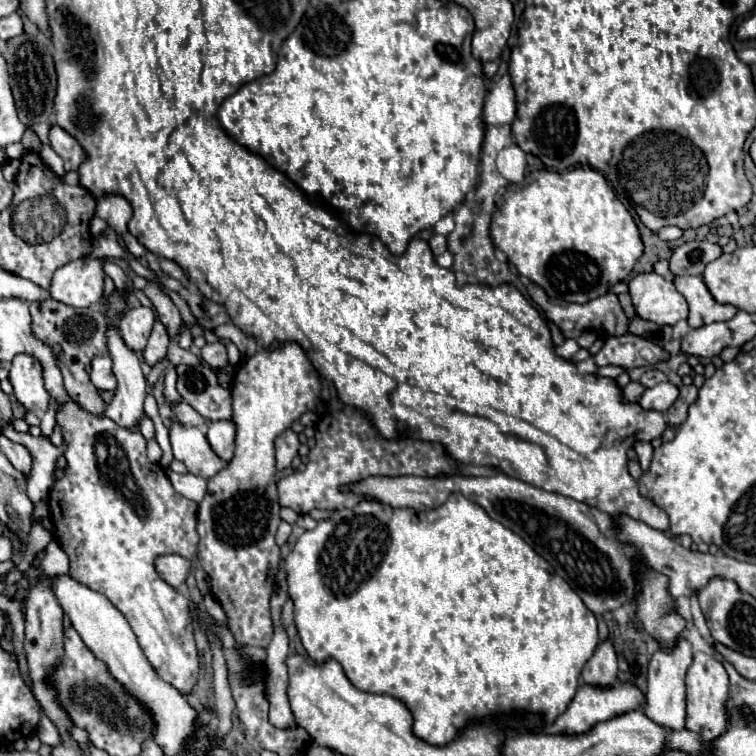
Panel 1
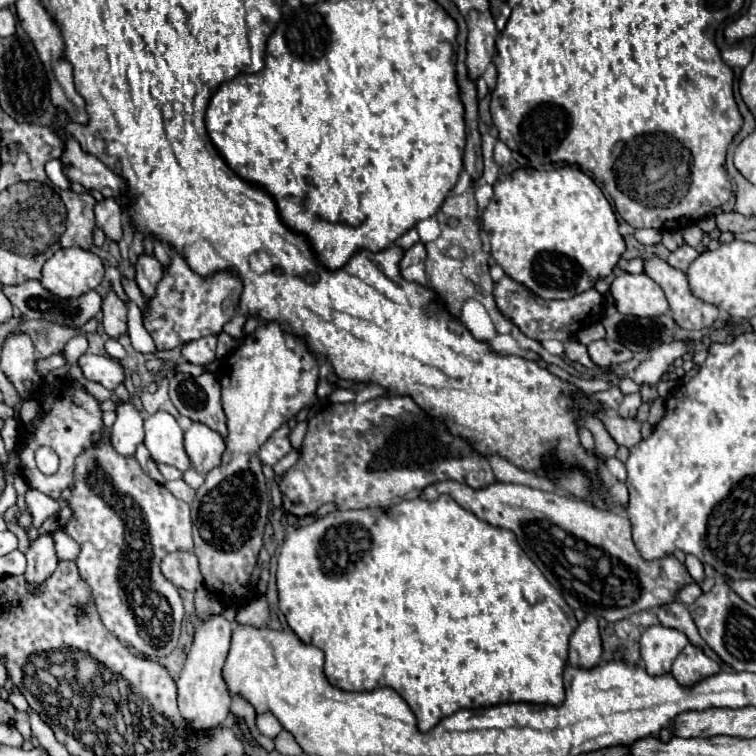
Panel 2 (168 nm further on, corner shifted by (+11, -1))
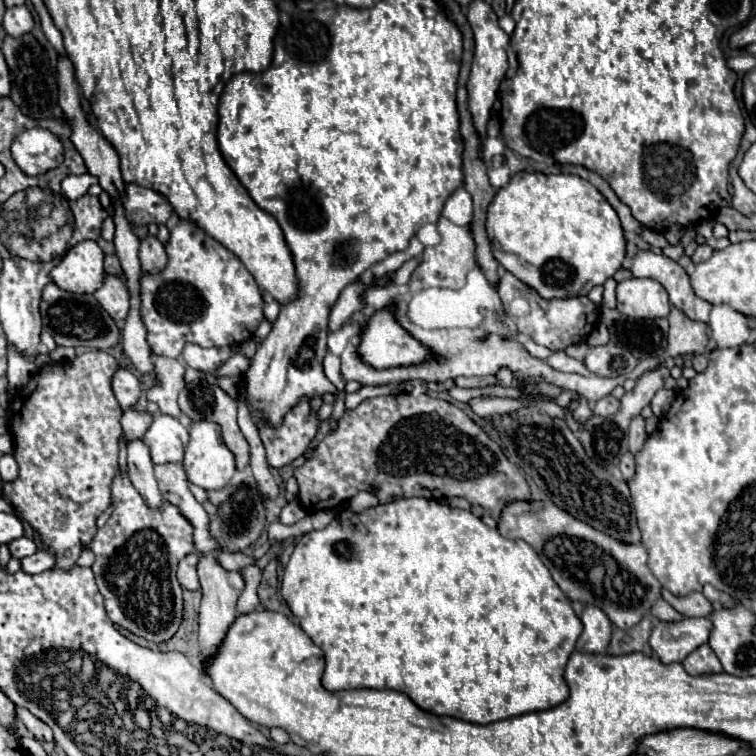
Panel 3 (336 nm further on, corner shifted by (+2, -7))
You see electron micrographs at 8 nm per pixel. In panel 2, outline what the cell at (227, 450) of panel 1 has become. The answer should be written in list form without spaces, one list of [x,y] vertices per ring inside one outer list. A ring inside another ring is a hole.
[[[193,422],[193,426],[185,432],[185,452],[197,470],[209,472],[215,468],[221,462],[223,450],[223,436],[201,422]]]

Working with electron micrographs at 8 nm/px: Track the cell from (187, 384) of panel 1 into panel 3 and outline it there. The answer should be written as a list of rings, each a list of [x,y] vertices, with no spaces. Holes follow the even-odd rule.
[[[198,380],[198,382],[186,384],[186,388],[180,392],[178,404],[180,404],[180,410],[186,412],[192,420],[210,420],[210,422],[216,422],[216,424],[222,426],[224,442],[234,452],[234,456],[236,456],[236,468],[238,470],[244,470],[250,464],[250,448],[248,448],[248,442],[242,436],[242,432],[238,428],[238,422],[236,422],[236,402],[226,392],[222,392],[214,384]]]

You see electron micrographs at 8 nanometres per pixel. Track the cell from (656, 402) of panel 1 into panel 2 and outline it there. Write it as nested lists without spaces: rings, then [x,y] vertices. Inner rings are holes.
[[[627,394],[625,400],[621,402],[619,416],[623,418],[633,418],[637,414],[637,408],[641,406],[641,394]]]

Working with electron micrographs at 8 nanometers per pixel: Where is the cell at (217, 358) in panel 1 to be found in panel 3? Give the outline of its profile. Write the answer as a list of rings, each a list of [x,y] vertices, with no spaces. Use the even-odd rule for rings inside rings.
[[[186,344],[184,346],[184,360],[190,368],[196,368],[196,370],[202,370],[202,372],[212,372],[216,366],[220,366],[230,354],[232,350],[220,350],[220,348],[202,348],[198,344]]]

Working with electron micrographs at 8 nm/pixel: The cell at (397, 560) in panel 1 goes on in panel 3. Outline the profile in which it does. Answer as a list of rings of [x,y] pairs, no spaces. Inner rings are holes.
[[[400,498],[388,504],[368,508],[348,520],[334,518],[322,530],[304,534],[298,540],[286,564],[280,592],[292,614],[300,620],[302,630],[318,648],[324,648],[326,668],[322,676],[322,686],[330,692],[354,688],[382,690],[386,686],[392,690],[402,690],[414,702],[418,702],[422,710],[430,710],[432,714],[450,714],[452,718],[462,718],[474,724],[490,724],[534,710],[548,710],[550,706],[558,706],[558,702],[566,700],[566,682],[562,674],[570,654],[574,652],[578,634],[582,632],[580,618],[574,614],[568,596],[552,580],[550,570],[544,566],[538,552],[530,544],[526,544],[524,540],[508,540],[500,536],[496,528],[486,526],[478,516],[468,510],[450,508],[446,504],[438,504],[436,500],[426,498]]]

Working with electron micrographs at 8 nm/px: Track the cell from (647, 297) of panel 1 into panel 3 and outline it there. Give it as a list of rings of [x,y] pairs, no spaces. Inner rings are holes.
[[[630,278],[616,286],[618,312],[628,318],[662,318],[670,312],[668,294],[656,280]]]

